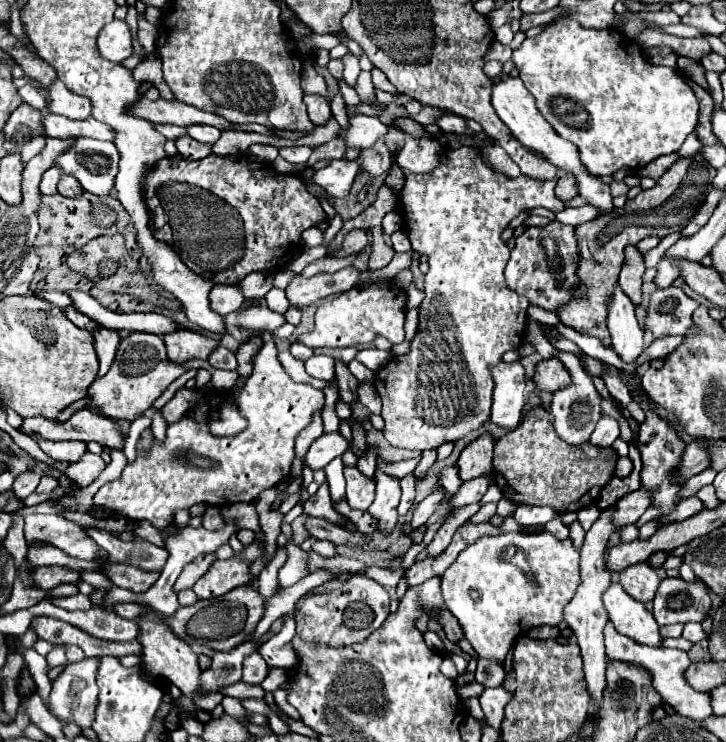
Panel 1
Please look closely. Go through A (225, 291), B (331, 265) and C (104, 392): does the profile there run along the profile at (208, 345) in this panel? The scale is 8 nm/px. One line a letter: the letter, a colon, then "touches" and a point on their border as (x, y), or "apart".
A: apart
B: apart
C: touches (175, 361)

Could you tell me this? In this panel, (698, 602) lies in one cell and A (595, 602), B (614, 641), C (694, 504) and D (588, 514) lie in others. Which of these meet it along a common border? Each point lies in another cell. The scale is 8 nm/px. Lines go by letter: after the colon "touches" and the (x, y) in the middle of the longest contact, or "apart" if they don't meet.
A: apart
B: apart
C: apart
D: apart

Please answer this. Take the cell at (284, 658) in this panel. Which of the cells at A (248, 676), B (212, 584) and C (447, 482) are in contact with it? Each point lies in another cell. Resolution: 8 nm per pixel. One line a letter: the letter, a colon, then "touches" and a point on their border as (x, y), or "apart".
A: touches (264, 660)
B: apart
C: apart

